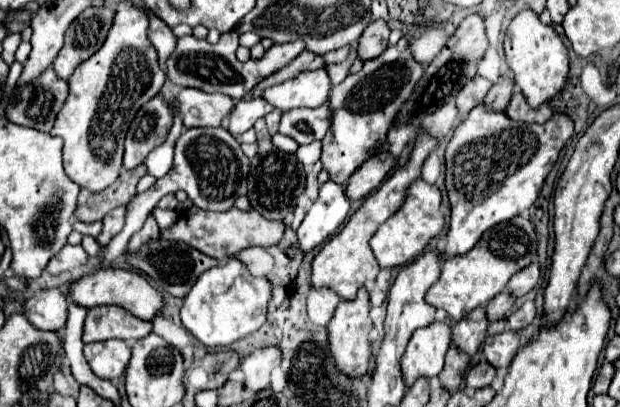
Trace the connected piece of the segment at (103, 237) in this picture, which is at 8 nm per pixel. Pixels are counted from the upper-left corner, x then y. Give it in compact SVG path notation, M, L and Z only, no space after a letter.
M121 206L121 208L111 210L103 218L103 232L97 236L97 240L99 240L101 246L107 246L109 240L125 226L125 216L127 216L127 206Z

